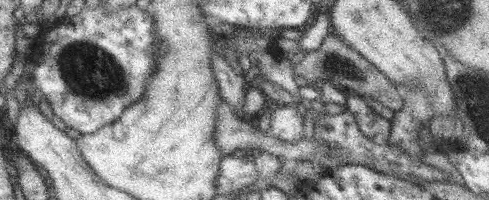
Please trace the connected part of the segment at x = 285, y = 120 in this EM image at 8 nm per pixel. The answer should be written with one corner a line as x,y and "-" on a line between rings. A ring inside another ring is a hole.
274,106
269,133
276,138
297,143
305,137
303,108
299,106

